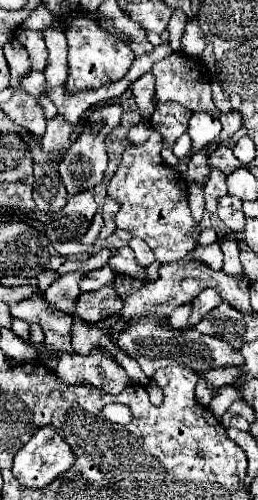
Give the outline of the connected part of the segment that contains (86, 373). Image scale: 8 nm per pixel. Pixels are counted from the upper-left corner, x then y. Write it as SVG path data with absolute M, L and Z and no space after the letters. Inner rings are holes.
M100 347L92 349L88 355L66 353L66 357L60 357L54 373L64 383L90 383L110 395L118 395L130 383L124 367Z

